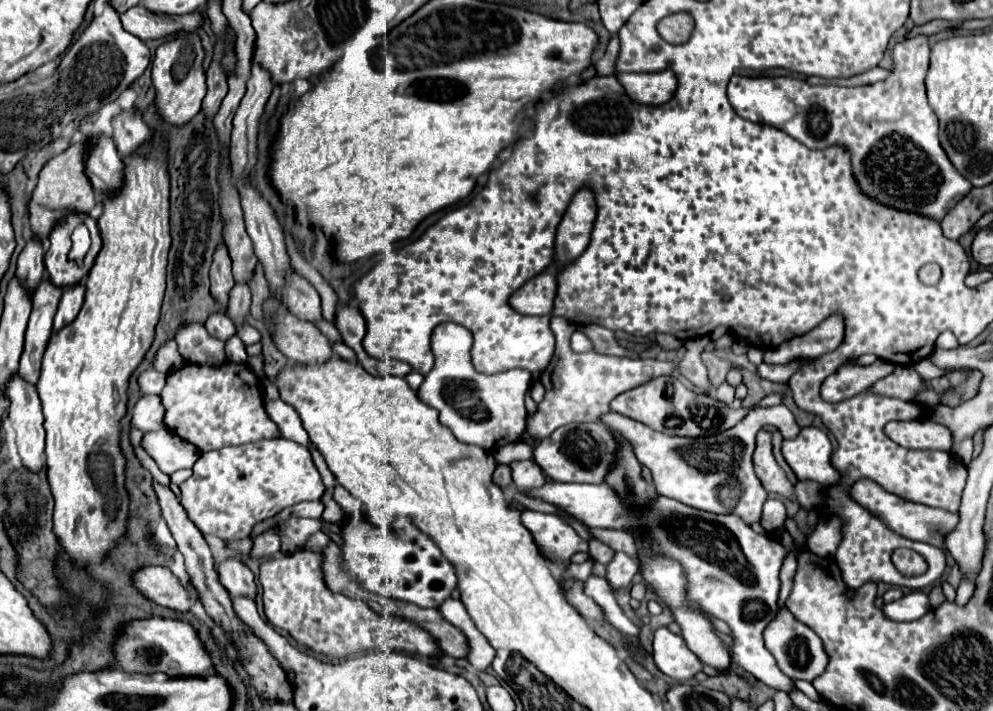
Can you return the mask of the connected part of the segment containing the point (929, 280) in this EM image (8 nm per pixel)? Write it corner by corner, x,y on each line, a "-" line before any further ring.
925,266
919,271
919,279
924,284
937,284
942,275
939,266

